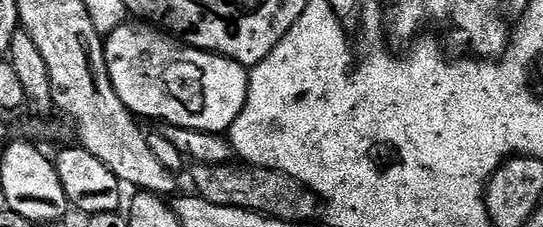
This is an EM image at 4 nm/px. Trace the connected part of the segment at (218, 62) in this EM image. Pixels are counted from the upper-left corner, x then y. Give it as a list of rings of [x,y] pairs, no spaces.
[[[129,21],[114,29],[114,33],[110,33],[104,39],[104,56],[110,81],[118,97],[128,106],[133,116],[141,120],[161,119],[161,124],[170,127],[218,135],[230,130],[238,113],[242,113],[246,105],[249,72],[241,63],[235,63],[233,59],[226,59],[223,55],[214,55],[207,51],[199,51],[197,47],[189,47],[151,25]]]

